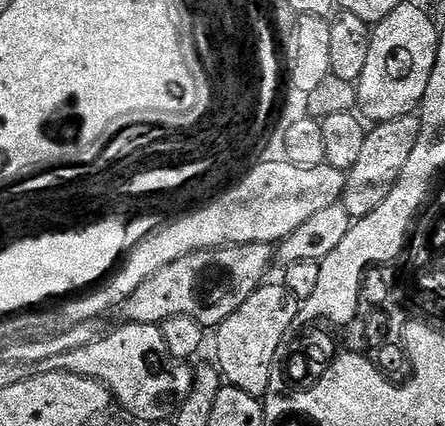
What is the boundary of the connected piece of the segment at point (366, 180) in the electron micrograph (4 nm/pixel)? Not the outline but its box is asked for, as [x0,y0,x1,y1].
[341,114,419,220]

